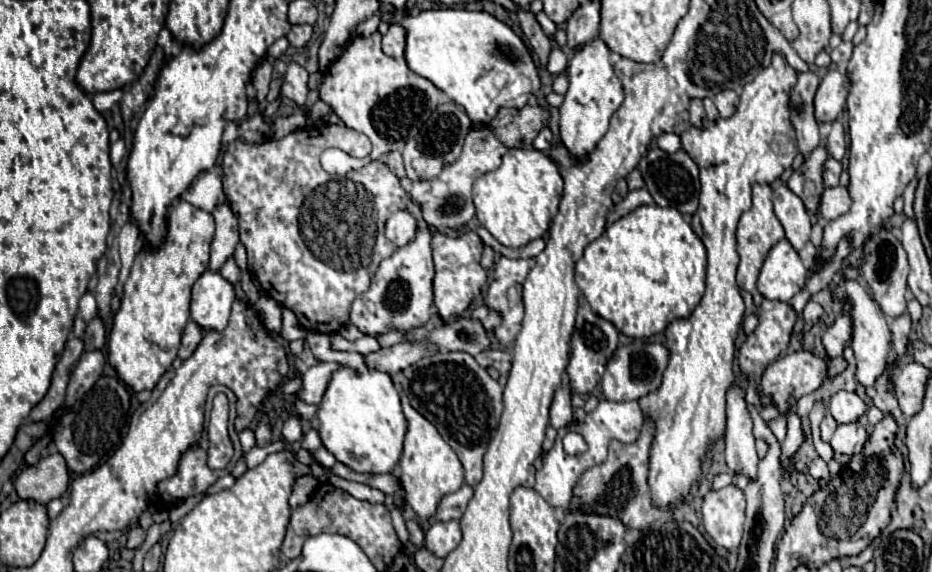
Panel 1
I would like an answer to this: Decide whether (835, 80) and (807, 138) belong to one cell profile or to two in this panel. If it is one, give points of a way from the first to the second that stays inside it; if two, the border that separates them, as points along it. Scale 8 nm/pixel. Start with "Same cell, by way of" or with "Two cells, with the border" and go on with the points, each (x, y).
Two cells, with the border (819, 125), (817, 118), (814, 116), (813, 101), (814, 96), (818, 91), (818, 86), (820, 85), (821, 79)

